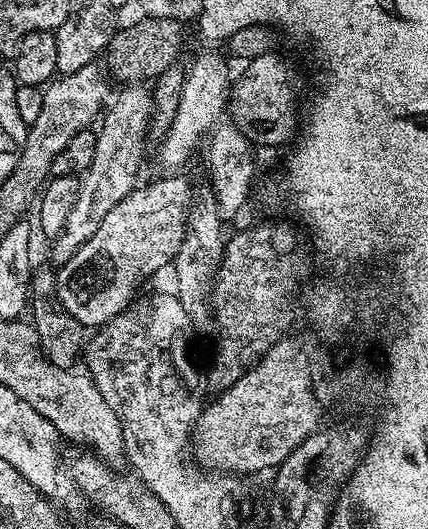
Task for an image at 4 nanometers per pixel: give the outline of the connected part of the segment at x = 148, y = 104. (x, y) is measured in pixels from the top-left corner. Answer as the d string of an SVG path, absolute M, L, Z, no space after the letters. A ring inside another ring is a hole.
M131 83L123 87L118 97L115 95L109 101L96 131L96 155L92 157L92 166L83 172L76 194L76 206L72 206L72 214L68 214L68 222L64 222L64 230L53 237L50 248L49 263L61 266L96 234L100 222L111 212L128 194L133 192L139 183L138 171L142 168L142 155L146 152L146 140L150 131L150 116L155 108L152 92L149 87L141 83Z

